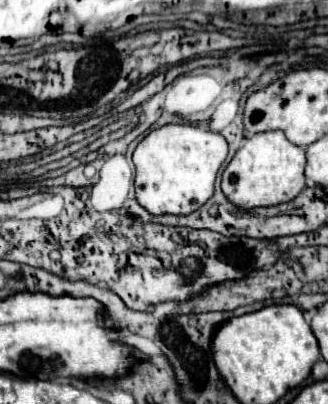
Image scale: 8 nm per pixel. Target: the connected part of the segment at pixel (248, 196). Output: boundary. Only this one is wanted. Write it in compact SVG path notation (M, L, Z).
M281 130L251 136L223 170L221 190L241 210L267 208L291 202L305 188L305 150L289 144Z

